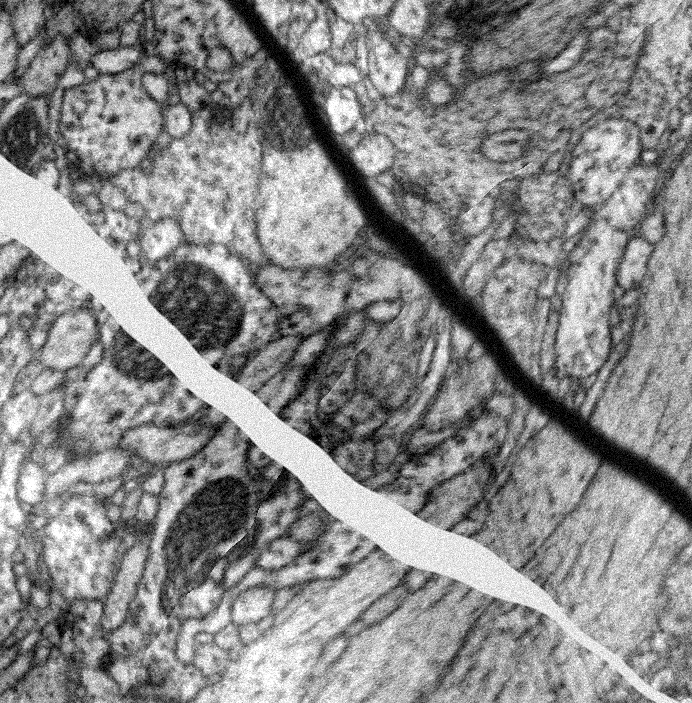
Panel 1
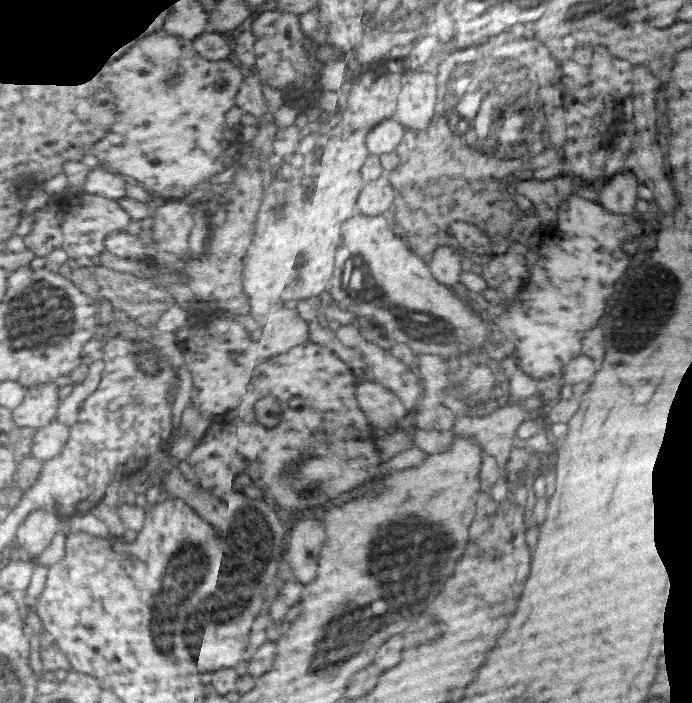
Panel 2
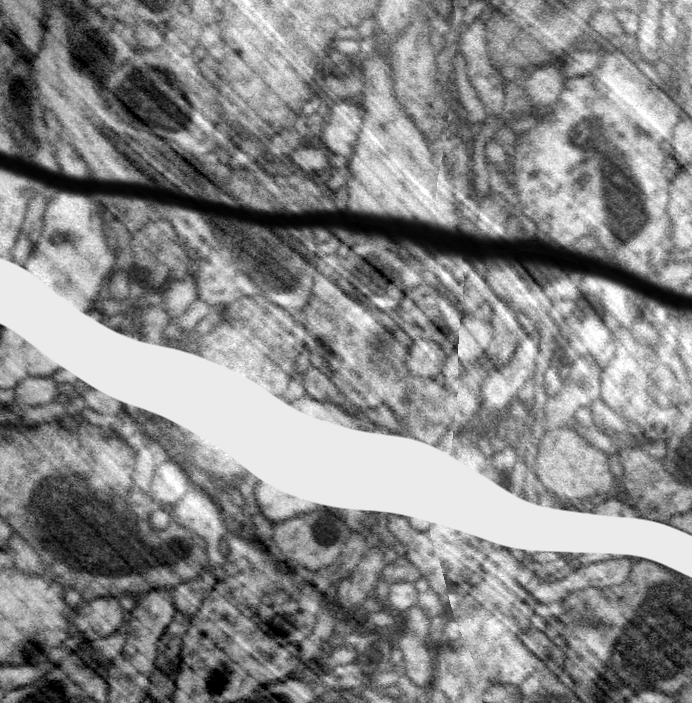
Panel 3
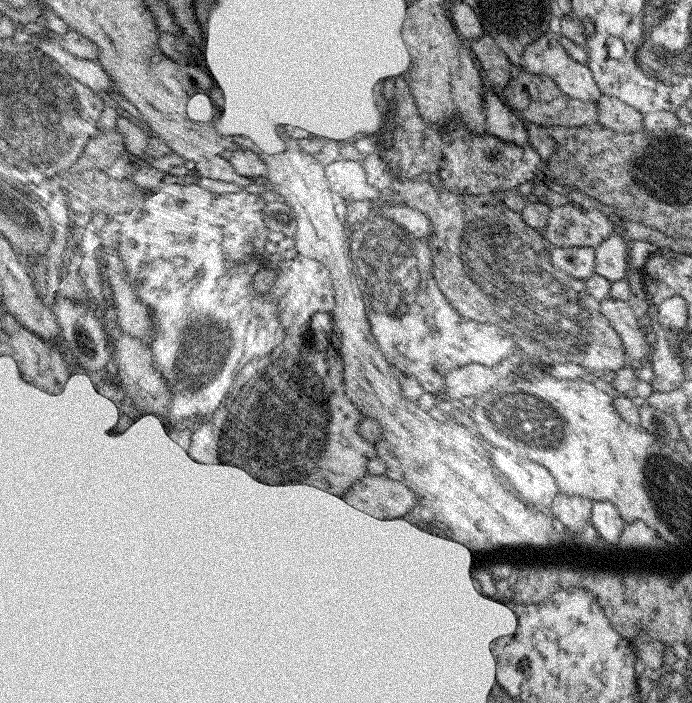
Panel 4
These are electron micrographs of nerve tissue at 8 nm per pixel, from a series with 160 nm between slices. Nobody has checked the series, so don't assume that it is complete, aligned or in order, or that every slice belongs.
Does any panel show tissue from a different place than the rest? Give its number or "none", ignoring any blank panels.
3

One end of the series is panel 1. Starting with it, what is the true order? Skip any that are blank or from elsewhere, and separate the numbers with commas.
1, 2, 4

